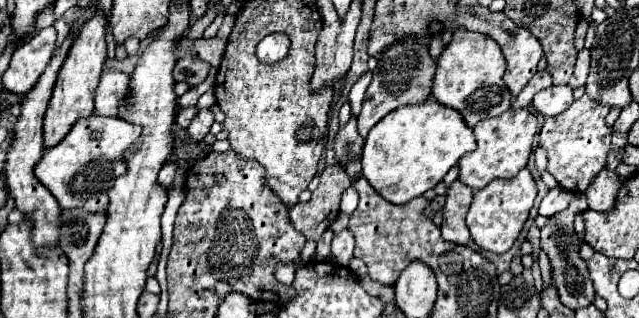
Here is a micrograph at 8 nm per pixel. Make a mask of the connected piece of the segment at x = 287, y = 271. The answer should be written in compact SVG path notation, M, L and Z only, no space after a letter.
M297 259L297 261L293 261L291 265L279 265L279 267L275 267L275 277L277 277L277 281L279 283L283 283L283 285L291 285L293 283L293 275L295 275L295 267L299 267L301 265L301 261Z

